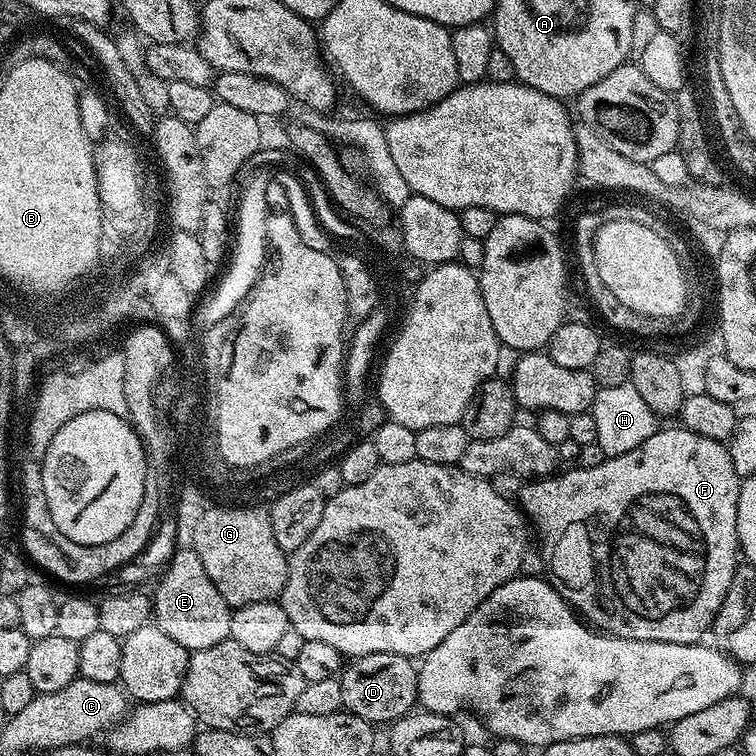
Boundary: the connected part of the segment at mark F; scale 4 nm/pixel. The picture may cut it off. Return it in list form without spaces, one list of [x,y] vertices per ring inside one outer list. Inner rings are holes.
[[[683,426],[675,427],[661,427],[650,438],[646,438],[642,446],[626,454],[607,457],[602,462],[602,466],[590,466],[589,468],[572,466],[569,472],[562,473],[561,471],[547,478],[529,479],[520,488],[518,504],[525,517],[534,525],[535,535],[536,532],[540,535],[538,550],[544,555],[550,583],[558,590],[558,594],[562,594],[564,601],[571,604],[593,629],[609,636],[645,640],[646,642],[701,643],[705,639],[704,635],[709,635],[712,620],[718,614],[718,606],[722,606],[722,598],[726,598],[726,590],[730,590],[730,582],[738,567],[736,519],[738,518],[738,494],[742,478],[734,470],[734,462],[730,462],[727,443],[714,438],[706,438],[702,434],[694,434]]]

